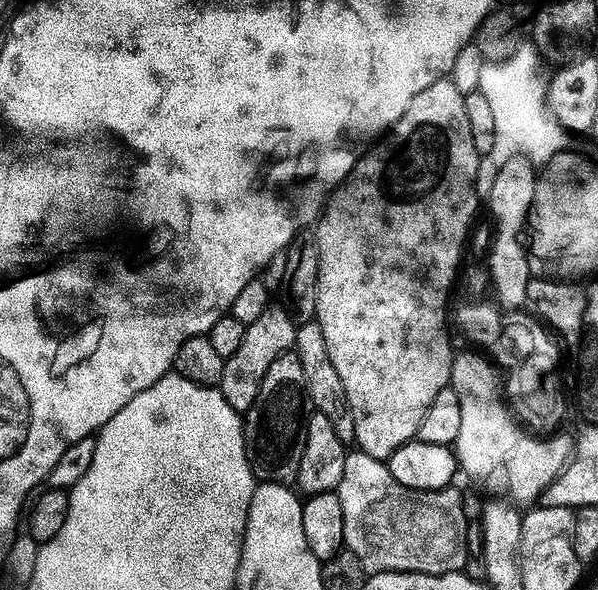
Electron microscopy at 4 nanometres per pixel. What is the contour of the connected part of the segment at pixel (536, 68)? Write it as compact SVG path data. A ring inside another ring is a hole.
M531 42L520 43L517 54L513 54L509 62L486 63L484 66L479 91L485 94L493 109L497 142L493 145L491 156L500 166L520 158L536 166L546 166L570 149L567 147L573 140L572 133L559 125L559 119L551 113L547 104L549 84L539 73L543 67L545 61Z

